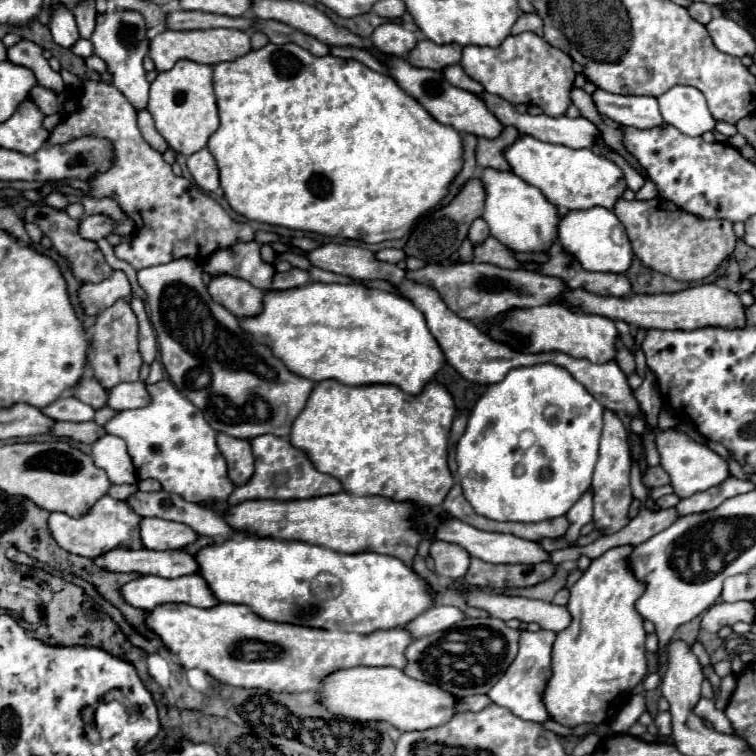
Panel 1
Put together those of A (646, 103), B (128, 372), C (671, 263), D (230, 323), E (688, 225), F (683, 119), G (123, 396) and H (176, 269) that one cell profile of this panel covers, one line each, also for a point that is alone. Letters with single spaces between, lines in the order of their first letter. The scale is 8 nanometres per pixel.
A
B
C E
D H
F
G

